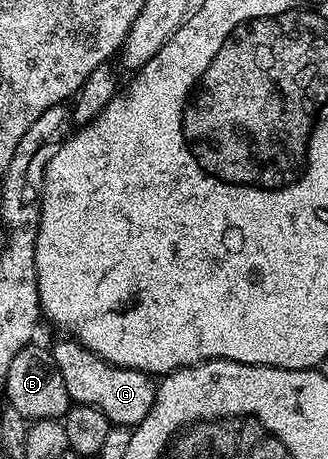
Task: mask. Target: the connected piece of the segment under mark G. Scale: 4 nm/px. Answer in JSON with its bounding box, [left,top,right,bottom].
[50,336,157,428]

